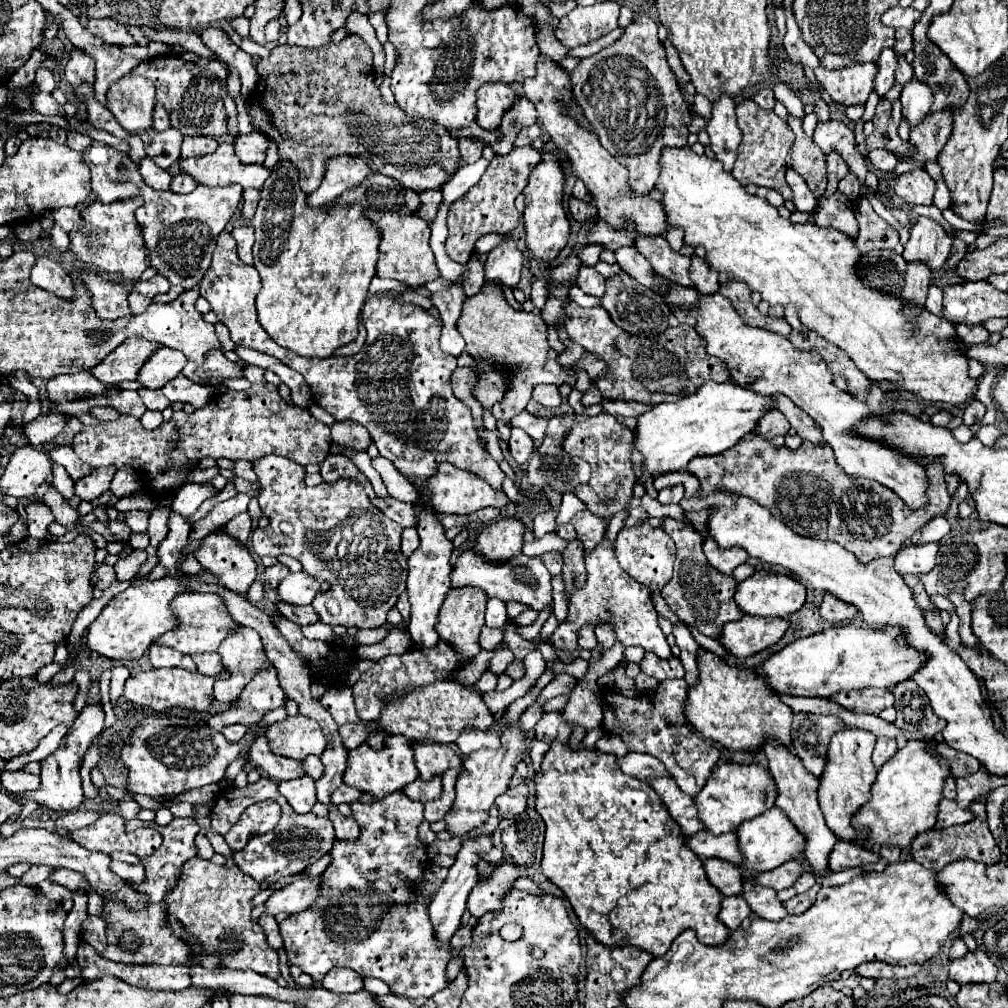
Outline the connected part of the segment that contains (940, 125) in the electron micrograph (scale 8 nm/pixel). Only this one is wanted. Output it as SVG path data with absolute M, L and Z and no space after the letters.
M935 112L925 116L915 128L911 128L911 144L917 148L917 156L909 162L899 162L897 174L923 166L927 160L935 160L951 136L953 112Z

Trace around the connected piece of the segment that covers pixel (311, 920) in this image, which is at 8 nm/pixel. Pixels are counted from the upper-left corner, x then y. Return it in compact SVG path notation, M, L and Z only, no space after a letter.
M403 792L385 796L383 800L373 800L371 804L355 802L351 804L353 816L361 826L361 836L355 842L335 840L331 850L331 864L323 874L321 896L317 906L293 914L279 924L283 946L287 950L287 964L299 966L313 980L323 980L325 974L337 966L351 968L359 976L371 976L383 980L395 996L403 998L431 998L447 986L445 968L449 962L449 946L439 948L433 936L433 926L429 922L429 898L415 896L403 878L421 880L427 866L427 850L419 840L417 828L423 822L423 804L409 800Z

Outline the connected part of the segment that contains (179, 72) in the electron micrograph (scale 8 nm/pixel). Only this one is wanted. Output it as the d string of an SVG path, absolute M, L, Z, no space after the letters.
M161 56L161 58L153 58L149 62L139 64L131 74L137 76L145 76L149 80L153 80L155 88L157 88L157 102L163 104L163 108L169 112L171 118L171 128L177 128L183 136L211 136L211 138L219 138L227 132L227 120L225 120L225 106L223 100L227 96L227 70L219 60L211 60L207 66L199 66L199 64L189 64L183 62L179 56Z

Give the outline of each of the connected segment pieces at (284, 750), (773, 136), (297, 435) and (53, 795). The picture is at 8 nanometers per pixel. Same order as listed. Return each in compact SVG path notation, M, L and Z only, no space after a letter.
M301 714L293 718L287 716L285 720L271 724L265 730L265 736L271 752L293 760L305 760L311 754L321 756L325 748L325 736L317 720Z
M745 100L737 106L737 124L743 132L743 142L739 146L739 156L733 168L733 178L739 180L739 184L757 184L767 189L781 192L785 201L792 201L793 192L789 187L785 175L787 171L787 154L791 144L795 142L795 134L789 128L785 120L775 116L771 110L763 110L753 100Z
M253 384L245 392L229 390L225 396L215 396L205 408L185 414L183 410L173 414L171 422L161 424L149 432L133 416L121 416L115 422L101 422L101 426L87 426L75 434L75 454L91 464L99 466L133 466L145 480L147 492L167 494L187 482L191 468L203 458L229 458L255 462L259 456L281 454L295 460L301 466L321 464L331 446L329 426L315 420L309 410L289 406L271 384Z
M89 704L81 710L81 714L77 716L75 724L69 728L69 732L63 736L59 750L55 750L51 756L47 756L41 766L41 786L39 790L33 792L24 792L25 798L33 798L39 806L45 806L49 810L55 812L71 812L77 810L83 800L83 788L81 788L81 776L79 776L79 764L83 762L83 756L87 752L87 748L91 746L93 738L103 730L103 722L105 722L105 712L101 704Z

